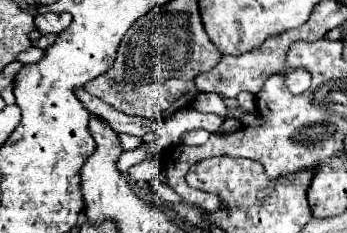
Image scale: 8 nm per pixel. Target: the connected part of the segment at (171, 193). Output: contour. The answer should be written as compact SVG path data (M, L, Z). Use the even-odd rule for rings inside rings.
M158 180L151 182L151 187L167 202L181 202L183 199L168 185L162 184Z

